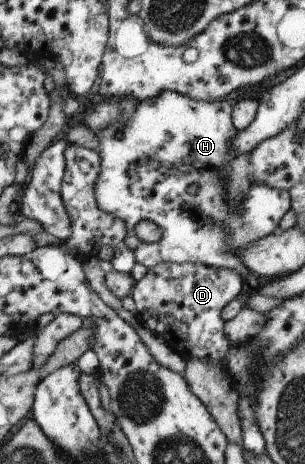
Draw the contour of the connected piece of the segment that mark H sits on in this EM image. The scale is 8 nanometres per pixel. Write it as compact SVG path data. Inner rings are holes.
M165 91L156 97L138 101L123 121L113 121L95 134L99 157L99 172L93 182L92 192L95 206L101 212L123 222L125 236L121 245L128 248L134 261L147 270L161 263L199 263L206 267L232 270L243 279L249 271L236 251L242 251L246 244L277 230L280 219L289 209L287 191L250 182L237 206L233 209L229 207L227 178L221 173L221 169L237 156L233 149L233 139L238 131L234 129L231 120L231 106L230 99L196 101L173 91ZM116 132L120 132L122 136L116 138ZM191 183L199 187L194 196L186 194L186 187ZM140 220L151 221L161 231L161 238L157 242L144 243L136 239L134 226Z

